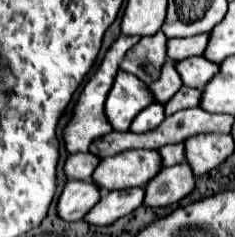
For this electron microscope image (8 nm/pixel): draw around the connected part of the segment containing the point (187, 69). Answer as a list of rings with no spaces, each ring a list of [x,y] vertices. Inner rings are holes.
[[[189,57],[187,61],[179,61],[175,69],[185,87],[203,89],[207,81],[211,81],[211,77],[217,73],[217,63],[211,63],[205,57]]]

